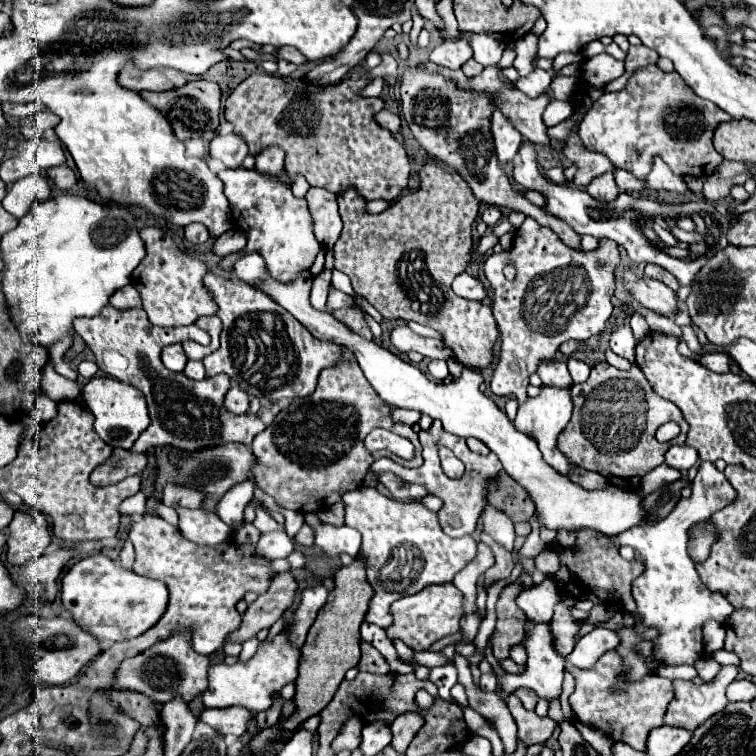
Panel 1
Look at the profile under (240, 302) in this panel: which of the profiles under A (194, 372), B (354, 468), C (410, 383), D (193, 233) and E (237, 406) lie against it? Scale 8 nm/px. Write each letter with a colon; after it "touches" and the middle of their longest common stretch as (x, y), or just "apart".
A: touches (204, 368)
B: touches (317, 383)
C: touches (288, 311)
D: apart
E: touches (242, 388)

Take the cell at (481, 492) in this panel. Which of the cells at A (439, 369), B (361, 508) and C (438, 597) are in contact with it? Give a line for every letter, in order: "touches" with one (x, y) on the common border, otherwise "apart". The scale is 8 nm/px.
A: apart
B: touches (446, 532)
C: apart

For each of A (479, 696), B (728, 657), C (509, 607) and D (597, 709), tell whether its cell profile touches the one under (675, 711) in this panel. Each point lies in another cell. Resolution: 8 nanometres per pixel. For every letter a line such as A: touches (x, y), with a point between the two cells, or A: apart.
A: apart
B: touches (730, 665)
C: apart
D: touches (669, 702)

